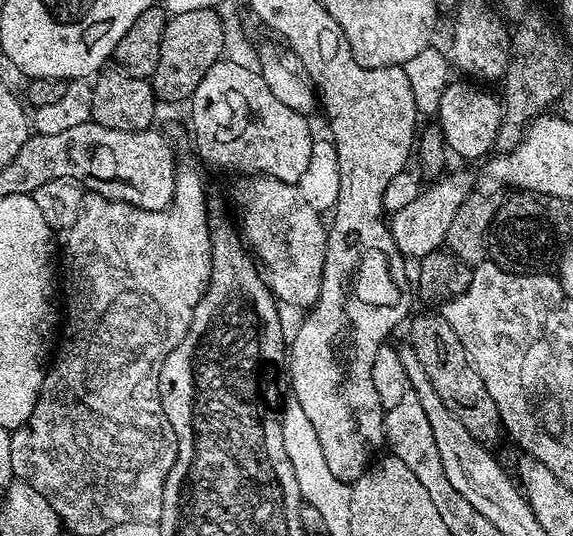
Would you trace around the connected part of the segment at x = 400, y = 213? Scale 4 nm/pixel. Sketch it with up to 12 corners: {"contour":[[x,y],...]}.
{"contour":[[442,174],[392,212],[402,256],[420,261],[445,247],[471,193],[467,176]]}

